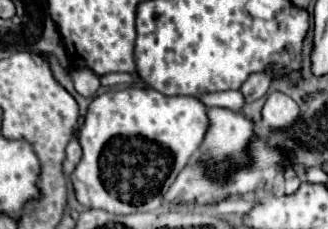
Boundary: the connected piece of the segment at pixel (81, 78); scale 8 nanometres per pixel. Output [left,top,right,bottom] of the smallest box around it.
[71,69,99,97]

